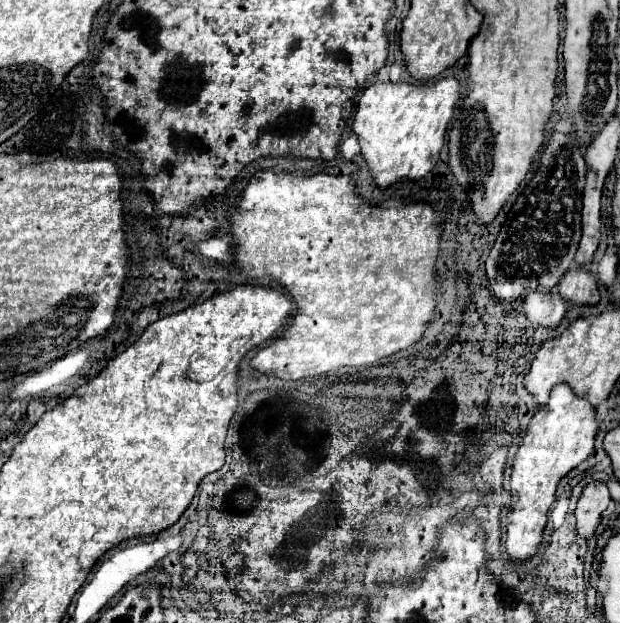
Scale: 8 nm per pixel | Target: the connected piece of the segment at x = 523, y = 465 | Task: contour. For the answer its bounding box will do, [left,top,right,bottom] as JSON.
[506,383,598,561]

